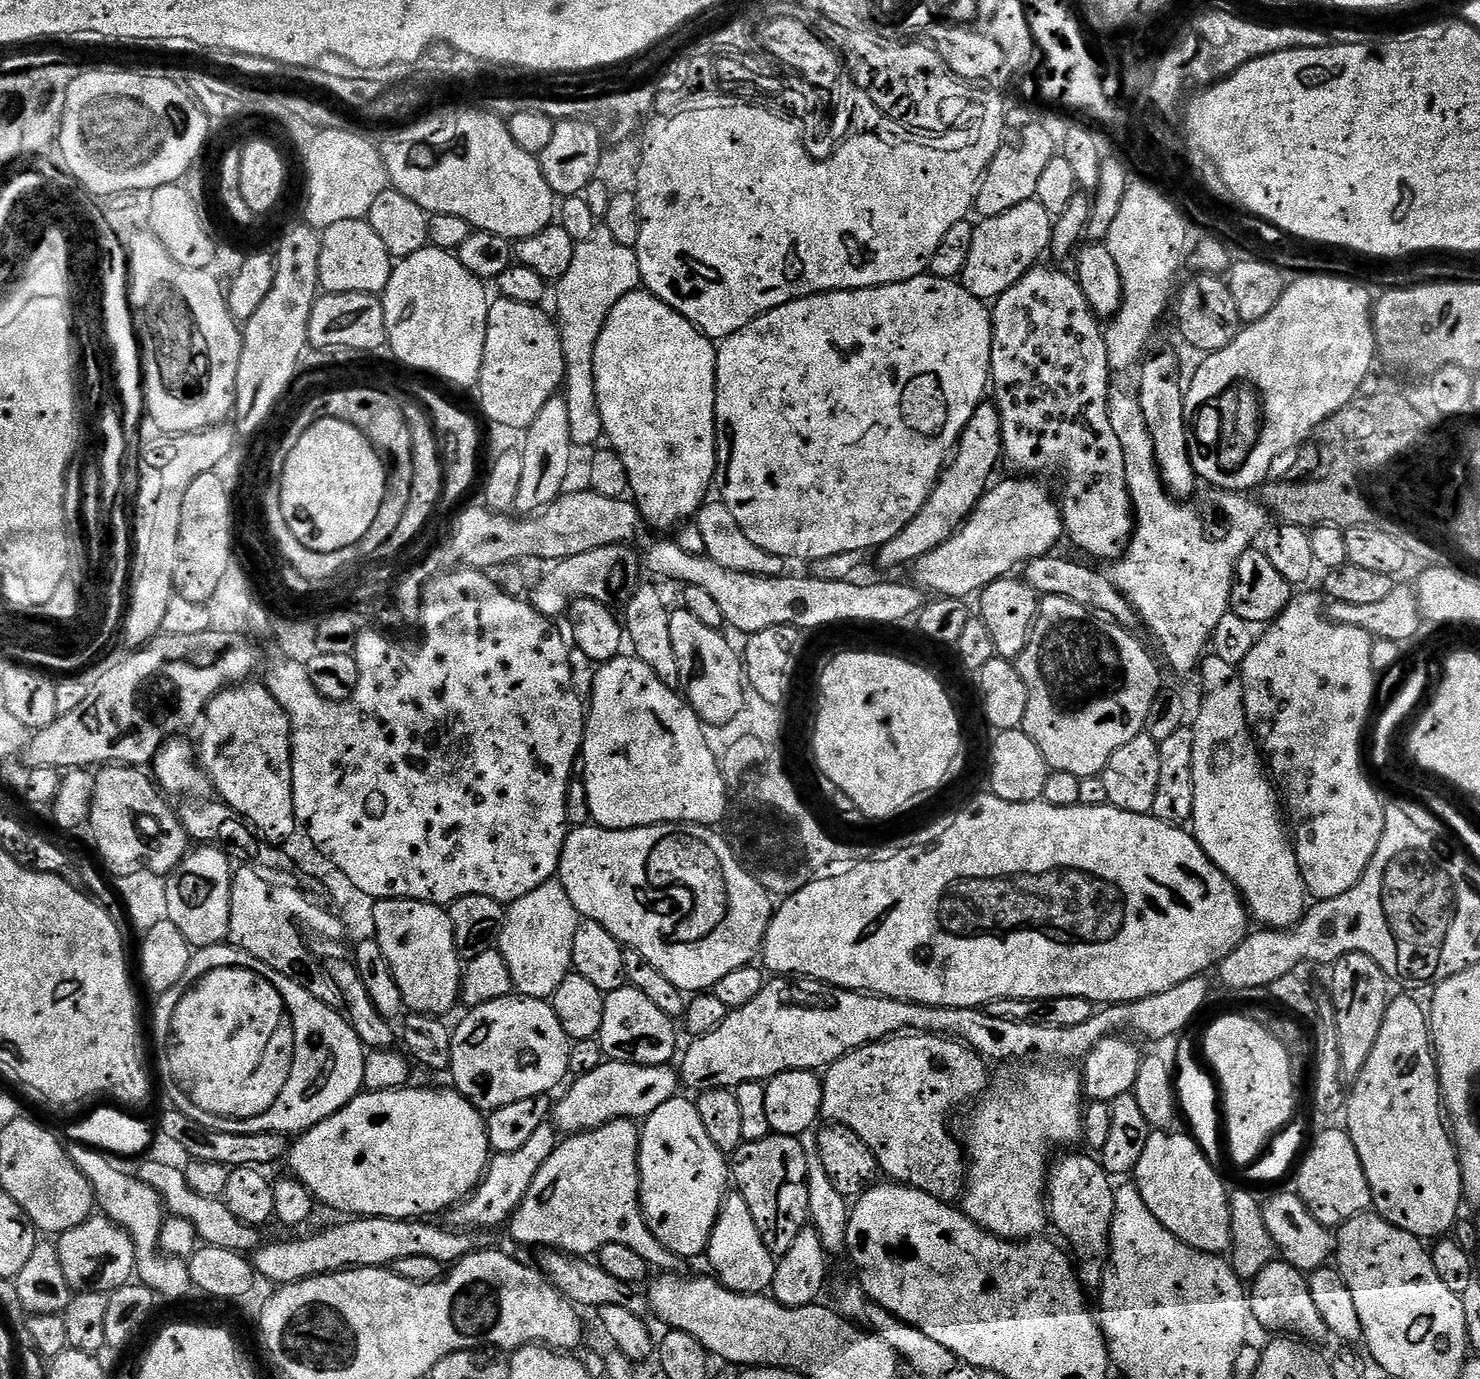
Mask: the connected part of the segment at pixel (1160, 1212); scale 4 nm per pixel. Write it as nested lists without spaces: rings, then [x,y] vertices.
[[[1159,1130],[1153,1131],[1146,1142],[1146,1150],[1142,1150],[1142,1158],[1138,1158],[1138,1166],[1134,1173],[1134,1181],[1136,1180],[1136,1188],[1140,1191],[1139,1203],[1143,1207],[1150,1210],[1150,1214],[1154,1214],[1154,1218],[1158,1218],[1158,1222],[1162,1222],[1162,1226],[1166,1226],[1166,1230],[1170,1230],[1170,1234],[1174,1234],[1174,1238],[1178,1238],[1186,1246],[1190,1246],[1199,1252],[1211,1252],[1213,1254],[1224,1254],[1231,1249],[1232,1246],[1232,1227],[1230,1226],[1230,1206],[1228,1198],[1230,1195],[1229,1189],[1224,1189],[1224,1180],[1219,1176],[1217,1165],[1212,1164],[1204,1155],[1203,1149],[1191,1135],[1183,1136],[1180,1130],[1171,1132],[1162,1132]]]

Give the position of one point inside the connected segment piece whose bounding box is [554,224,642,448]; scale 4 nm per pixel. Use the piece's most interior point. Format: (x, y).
(603, 271)

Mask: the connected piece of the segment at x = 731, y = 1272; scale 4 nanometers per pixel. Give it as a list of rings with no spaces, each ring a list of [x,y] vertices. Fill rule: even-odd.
[[[739,1194],[725,1196],[708,1243],[706,1260],[712,1263],[716,1271],[713,1272],[715,1279],[732,1292],[764,1294],[771,1289],[777,1257],[772,1255],[766,1242],[762,1242],[762,1234],[758,1234],[758,1226],[754,1226],[754,1214],[750,1214],[746,1198]]]

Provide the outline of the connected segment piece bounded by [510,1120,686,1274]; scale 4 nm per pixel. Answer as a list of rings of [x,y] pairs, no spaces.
[[[615,1120],[603,1124],[601,1128],[577,1132],[561,1139],[530,1183],[524,1201],[512,1214],[511,1226],[513,1238],[520,1244],[529,1244],[532,1250],[557,1248],[559,1252],[568,1252],[571,1256],[588,1258],[599,1253],[602,1246],[617,1244],[630,1246],[634,1254],[639,1254],[645,1260],[649,1269],[664,1274],[685,1271],[685,1257],[666,1250],[666,1246],[654,1238],[650,1226],[644,1220],[644,1211],[640,1205],[640,1128],[634,1120]]]

